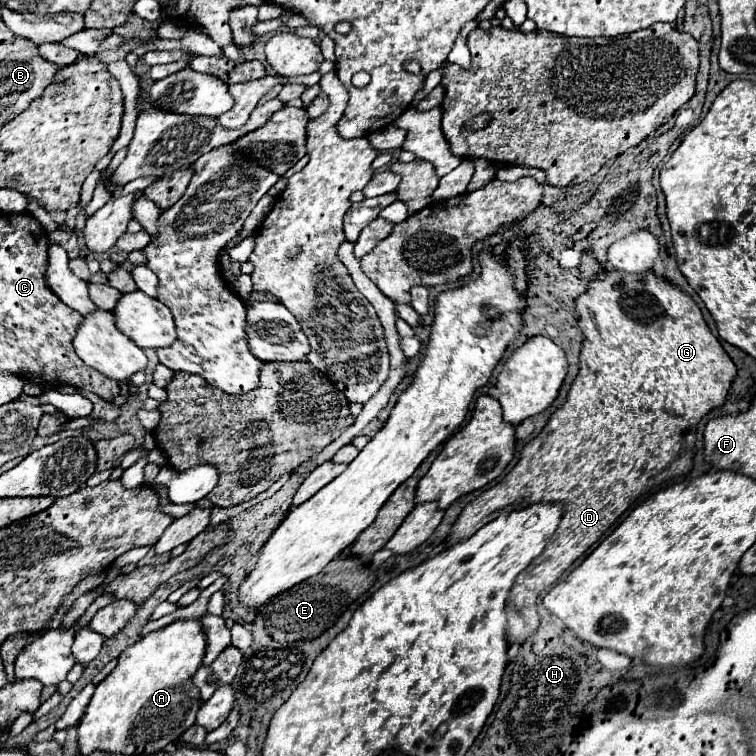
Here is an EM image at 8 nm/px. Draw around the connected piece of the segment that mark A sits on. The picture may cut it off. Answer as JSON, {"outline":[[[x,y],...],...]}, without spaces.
{"outline":[[[197,619],[175,621],[127,647],[119,655],[117,667],[95,687],[91,701],[83,711],[83,717],[77,725],[79,753],[89,755],[93,751],[103,751],[121,755],[143,755],[143,753],[157,753],[167,743],[179,739],[185,733],[185,729],[189,729],[195,723],[195,713],[201,707],[199,689],[191,683],[191,677],[199,669],[203,655],[205,655],[205,633]]]}

